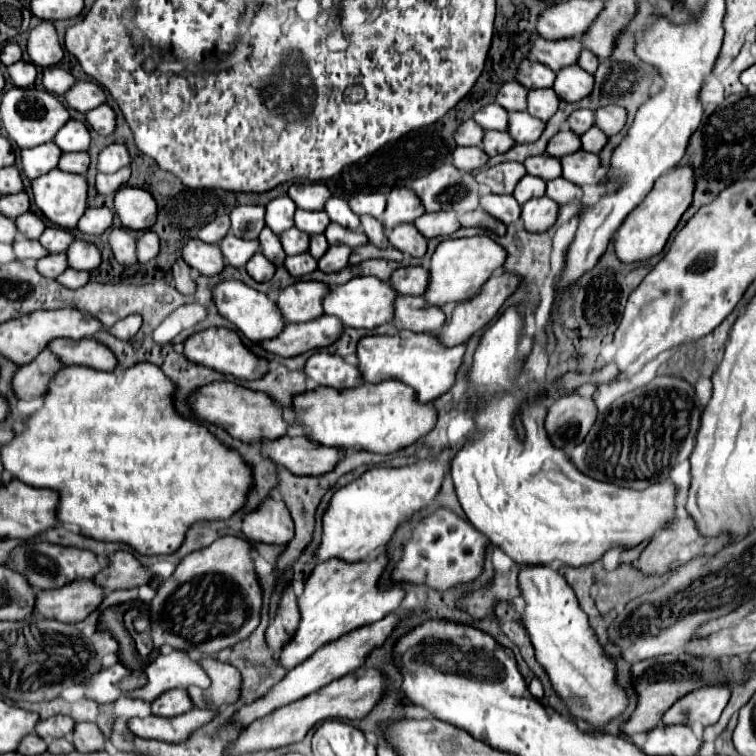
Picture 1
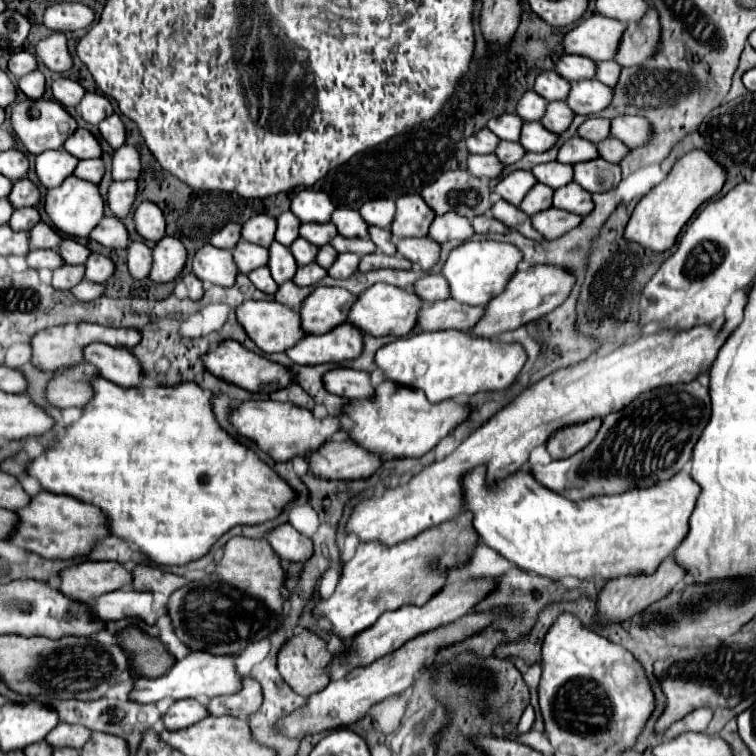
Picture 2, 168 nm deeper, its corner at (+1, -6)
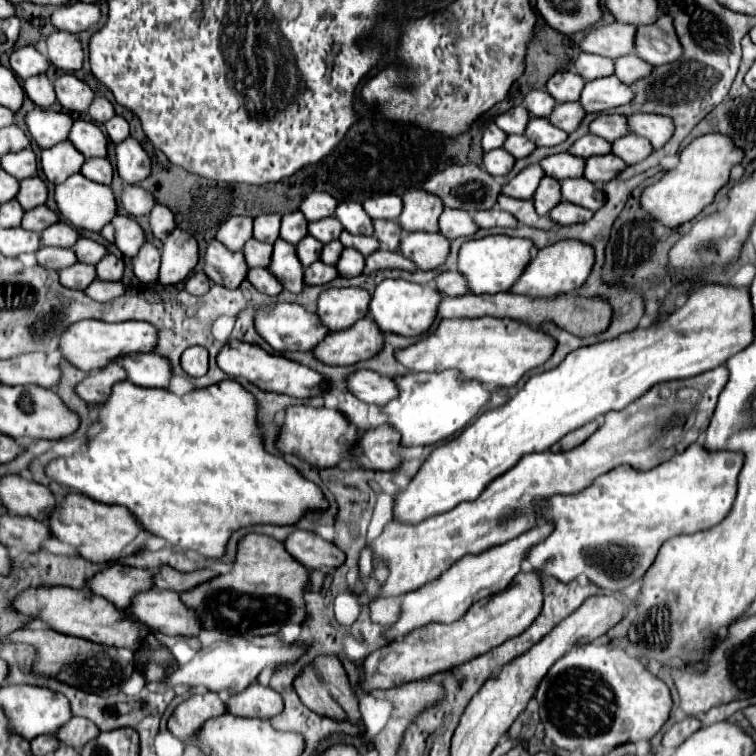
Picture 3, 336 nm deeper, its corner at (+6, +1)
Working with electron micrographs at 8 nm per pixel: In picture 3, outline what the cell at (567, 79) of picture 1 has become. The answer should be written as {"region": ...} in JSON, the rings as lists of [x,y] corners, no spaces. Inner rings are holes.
{"region":[[[609,76],[609,78],[587,82],[579,102],[587,112],[603,112],[629,104],[631,100],[633,100],[631,86],[617,80],[617,76]]]}

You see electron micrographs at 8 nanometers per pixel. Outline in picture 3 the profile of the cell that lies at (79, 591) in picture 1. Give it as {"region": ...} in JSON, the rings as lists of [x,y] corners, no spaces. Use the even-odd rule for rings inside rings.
{"region":[[[149,590],[133,598],[127,610],[139,622],[147,624],[151,630],[167,636],[199,636],[201,626],[191,608],[181,604],[177,592],[171,590]]]}

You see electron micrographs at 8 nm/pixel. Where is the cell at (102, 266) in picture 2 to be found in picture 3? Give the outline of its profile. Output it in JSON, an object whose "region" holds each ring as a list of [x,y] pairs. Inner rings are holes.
{"region":[[[107,254],[95,268],[97,268],[97,276],[101,280],[121,280],[123,272],[125,272],[123,260],[119,260],[113,254]]]}

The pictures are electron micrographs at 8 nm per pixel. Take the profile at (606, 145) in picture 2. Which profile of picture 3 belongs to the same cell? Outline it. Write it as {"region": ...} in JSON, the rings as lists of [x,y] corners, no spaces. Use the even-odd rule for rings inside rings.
{"region":[[[637,134],[623,136],[613,142],[613,154],[619,156],[629,166],[643,162],[651,152],[653,152],[653,146],[649,144],[649,140],[637,136]]]}

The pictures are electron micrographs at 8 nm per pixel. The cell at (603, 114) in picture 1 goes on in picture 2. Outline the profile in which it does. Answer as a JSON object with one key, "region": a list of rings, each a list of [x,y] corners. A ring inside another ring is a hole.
{"region":[[[618,115],[612,119],[610,135],[620,139],[626,147],[632,149],[646,143],[646,139],[650,137],[650,123],[644,117]]]}

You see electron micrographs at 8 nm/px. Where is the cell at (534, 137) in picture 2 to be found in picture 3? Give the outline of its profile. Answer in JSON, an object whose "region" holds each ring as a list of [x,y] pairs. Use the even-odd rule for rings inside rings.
{"region":[[[531,118],[525,136],[537,146],[557,146],[567,140],[567,132],[555,128],[547,118]]]}

